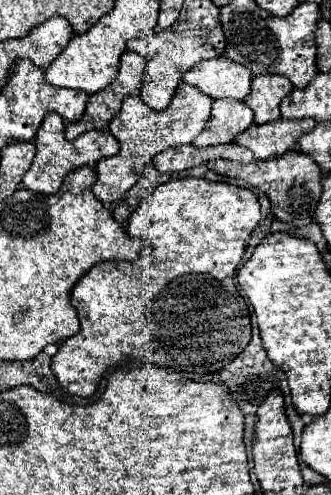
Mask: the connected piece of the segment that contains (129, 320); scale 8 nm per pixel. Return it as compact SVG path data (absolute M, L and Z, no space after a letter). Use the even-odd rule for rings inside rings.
M176 179L158 185L148 199L141 200L128 219L130 237L146 241L134 263L106 261L94 265L72 289L72 305L80 317L80 331L66 339L52 357L52 371L62 391L90 397L104 373L116 363L132 357L178 373L214 373L224 369L250 337L250 313L234 285L234 273L242 261L246 239L258 227L260 205L256 193L236 185L206 179Z

